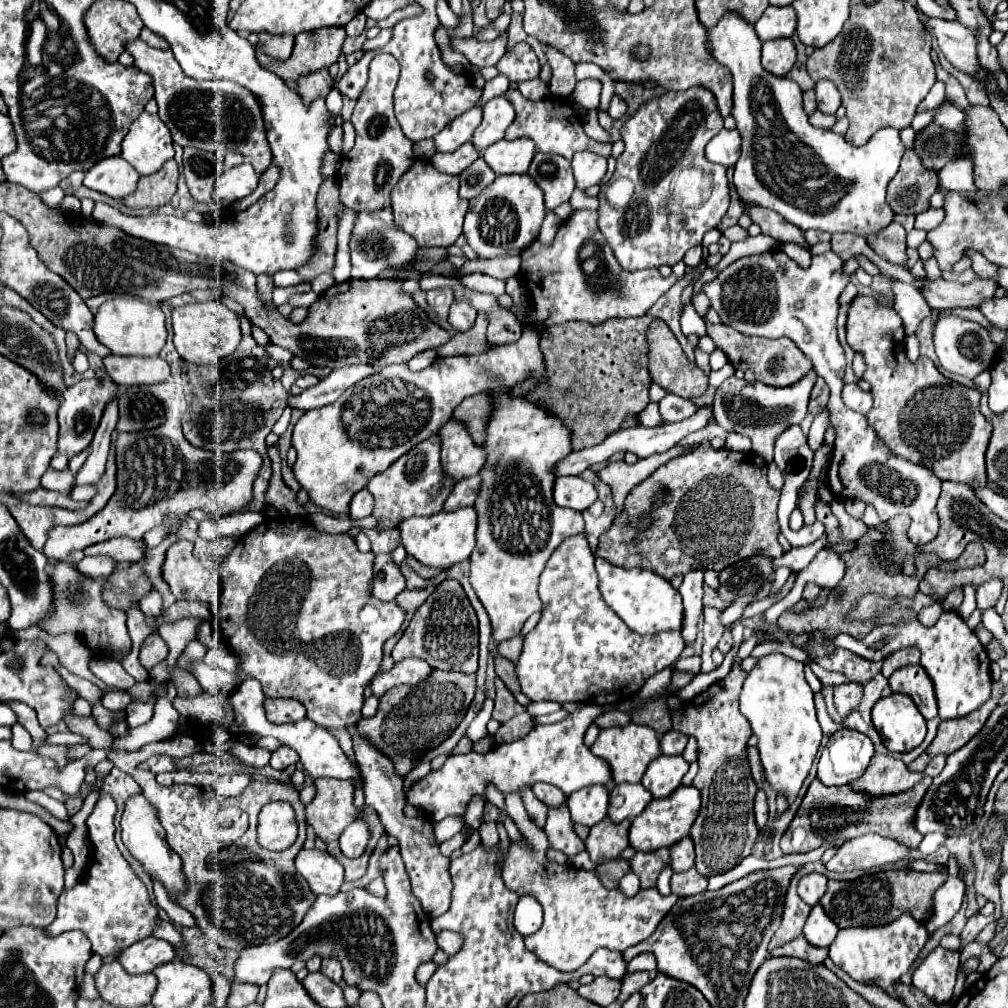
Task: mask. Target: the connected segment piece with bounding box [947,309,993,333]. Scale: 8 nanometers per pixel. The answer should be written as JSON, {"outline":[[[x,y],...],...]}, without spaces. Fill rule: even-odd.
{"outline":[[[947,309],[947,313],[949,315],[959,315],[959,317],[963,317],[963,319],[971,319],[971,321],[977,321],[979,325],[983,325],[983,327],[987,327],[987,331],[990,333],[993,325],[981,315],[981,311],[979,309]]]}

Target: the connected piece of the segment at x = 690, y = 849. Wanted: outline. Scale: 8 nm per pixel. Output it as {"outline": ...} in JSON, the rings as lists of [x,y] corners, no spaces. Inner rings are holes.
{"outline":[[[688,835],[675,843],[670,848],[671,852],[671,867],[674,872],[683,872],[694,866],[695,849],[691,837]],[[685,849],[685,851],[683,851]]]}

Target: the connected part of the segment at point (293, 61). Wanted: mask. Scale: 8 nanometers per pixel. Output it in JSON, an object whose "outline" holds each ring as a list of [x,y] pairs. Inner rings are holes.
{"outline":[[[325,27],[315,33],[315,39],[309,33],[295,37],[293,53],[287,61],[271,59],[265,53],[257,51],[257,59],[263,69],[279,75],[285,81],[299,81],[301,77],[331,67],[341,55],[341,45],[345,39],[343,27]]]}

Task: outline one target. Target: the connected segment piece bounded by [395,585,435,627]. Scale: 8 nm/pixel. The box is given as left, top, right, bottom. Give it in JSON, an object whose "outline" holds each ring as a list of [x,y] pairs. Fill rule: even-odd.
{"outline":[[[429,585],[429,587],[425,587],[425,589],[417,589],[417,591],[409,591],[409,589],[405,589],[403,593],[397,595],[395,603],[399,603],[399,607],[405,611],[405,623],[403,623],[403,627],[411,621],[413,613],[417,611],[417,607],[419,607],[419,605],[433,593],[433,589],[435,589],[435,585]]]}

